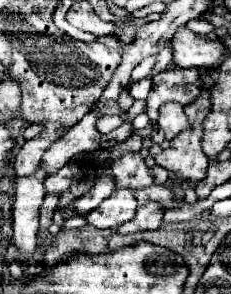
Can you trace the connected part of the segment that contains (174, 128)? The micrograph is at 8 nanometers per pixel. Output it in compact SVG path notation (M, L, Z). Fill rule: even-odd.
M165 103L161 107L161 115L157 125L165 131L165 139L169 141L171 137L179 135L181 131L185 131L189 127L189 119L185 115L185 107L179 103Z

